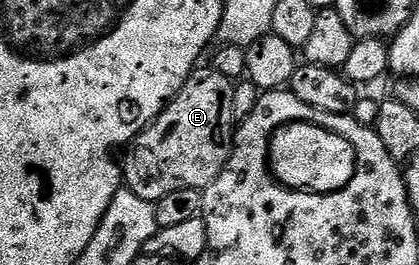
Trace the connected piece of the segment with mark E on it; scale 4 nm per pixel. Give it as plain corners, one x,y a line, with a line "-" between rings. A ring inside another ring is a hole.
211,66
197,67
188,77
182,90
165,107
164,111
127,145
122,159
122,180
127,191
138,194
143,200
157,201
166,198
170,190
186,190
187,188
207,188
210,182
222,174
232,150
232,134
234,119
232,111
236,108
237,85
226,74
218,74

